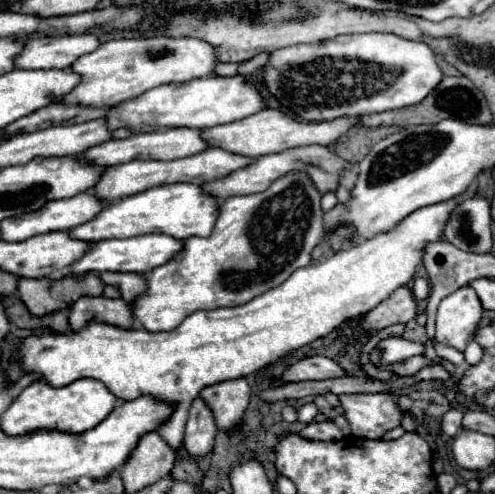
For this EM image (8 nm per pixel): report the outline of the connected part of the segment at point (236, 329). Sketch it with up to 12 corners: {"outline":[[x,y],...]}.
{"outline":[[473,197],[297,269],[173,331],[89,323],[29,337],[21,367],[53,387],[191,401],[329,335],[407,285]]}

